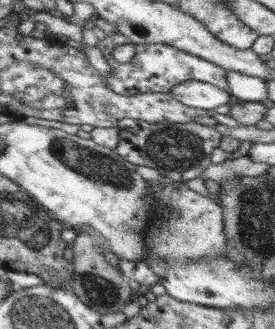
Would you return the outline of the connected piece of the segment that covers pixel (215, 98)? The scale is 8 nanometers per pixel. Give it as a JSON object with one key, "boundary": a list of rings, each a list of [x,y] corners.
{"boundary":[[[199,80],[180,82],[172,87],[170,93],[187,107],[207,111],[224,110],[234,101],[230,92]]]}

